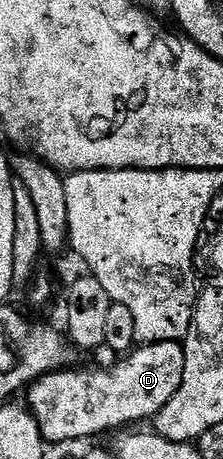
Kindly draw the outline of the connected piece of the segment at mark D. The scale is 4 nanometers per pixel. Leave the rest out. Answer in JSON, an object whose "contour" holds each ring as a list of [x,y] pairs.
{"contour":[[[181,341],[142,345],[115,361],[118,362],[111,369],[67,367],[45,373],[29,386],[28,408],[40,427],[43,441],[82,441],[109,429],[137,426],[137,421],[149,422],[184,383],[186,351]]]}

